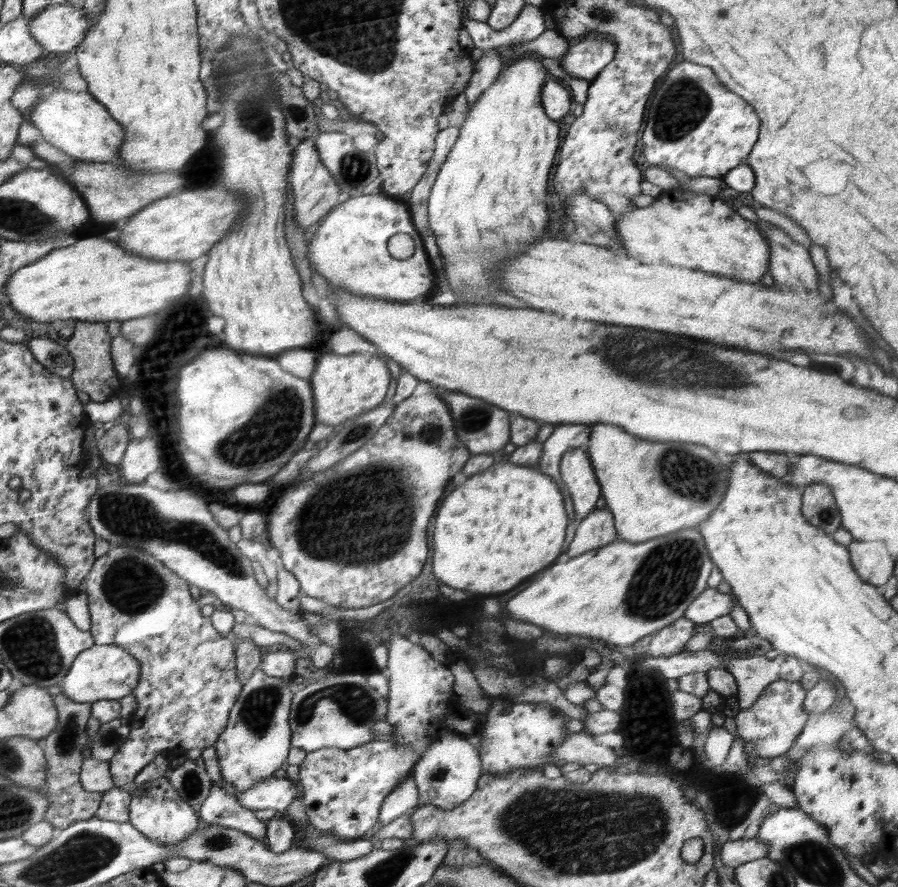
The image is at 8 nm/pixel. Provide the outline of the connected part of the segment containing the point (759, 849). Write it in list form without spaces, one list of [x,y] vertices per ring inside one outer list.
[[[757,837],[748,840],[741,838],[735,842],[728,841],[721,848],[722,864],[734,869],[745,862],[764,858],[768,854],[768,845]]]

